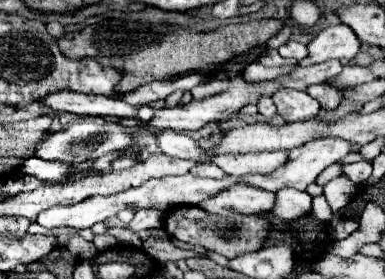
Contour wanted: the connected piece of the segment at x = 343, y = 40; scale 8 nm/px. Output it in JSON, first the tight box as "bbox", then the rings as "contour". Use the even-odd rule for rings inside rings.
{"bbox":[298,25,360,67],"contour":[[[330,25],[308,43],[308,55],[298,63],[310,67],[328,59],[352,59],[360,51],[360,41],[346,25]]]}

